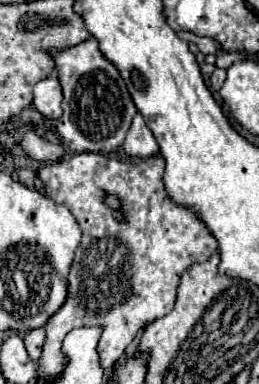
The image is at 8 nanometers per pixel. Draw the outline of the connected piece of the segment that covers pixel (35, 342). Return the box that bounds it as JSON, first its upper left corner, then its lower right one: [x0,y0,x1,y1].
[24,327,44,363]

